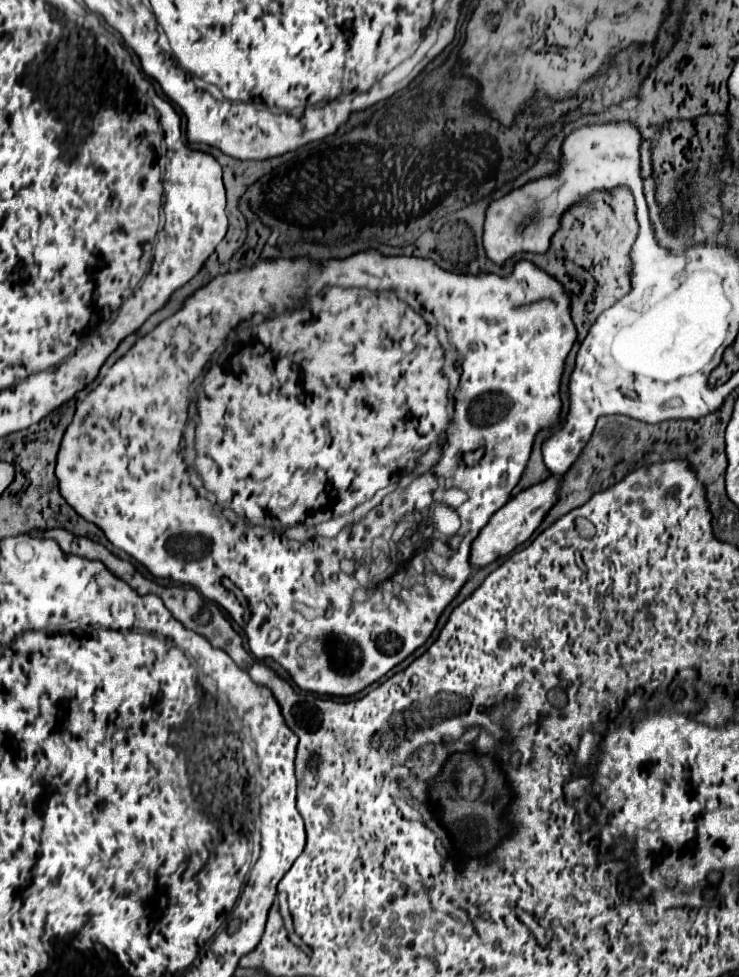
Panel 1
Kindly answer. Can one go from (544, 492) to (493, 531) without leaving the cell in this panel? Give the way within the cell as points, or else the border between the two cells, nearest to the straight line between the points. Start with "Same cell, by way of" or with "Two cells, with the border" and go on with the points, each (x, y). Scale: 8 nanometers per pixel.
Same cell, by way of (501, 531)

